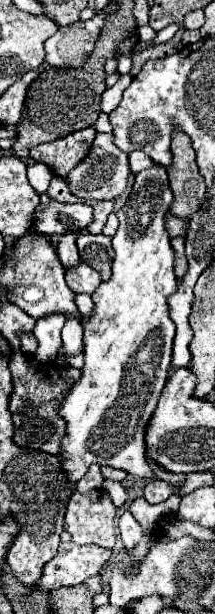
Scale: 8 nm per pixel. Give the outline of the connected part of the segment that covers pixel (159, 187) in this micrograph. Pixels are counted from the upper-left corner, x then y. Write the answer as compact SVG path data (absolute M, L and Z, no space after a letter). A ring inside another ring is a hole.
M154 165L136 175L128 201L116 213L120 227L112 237L116 251L112 277L100 283L92 293L94 311L82 317L82 375L58 405L58 415L66 421L60 461L72 485L80 481L92 463L124 469L134 477L152 477L144 453L144 431L168 379L176 329L166 307L168 295L178 287L174 251L170 247L170 235L164 229L170 203L172 191L168 187L166 169Z

